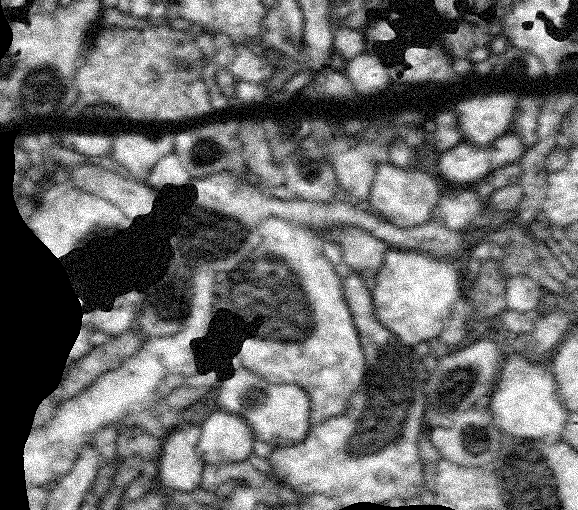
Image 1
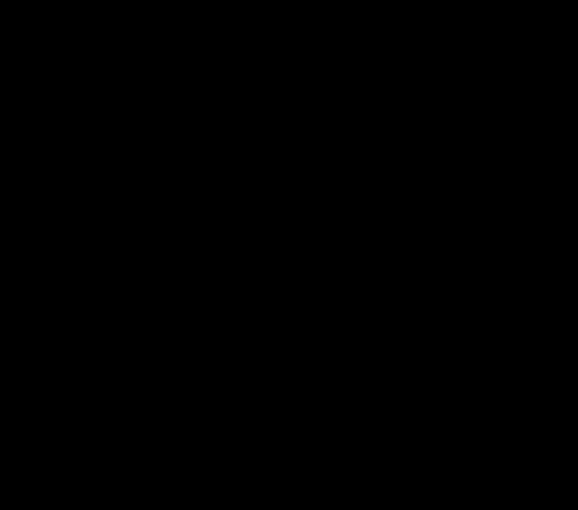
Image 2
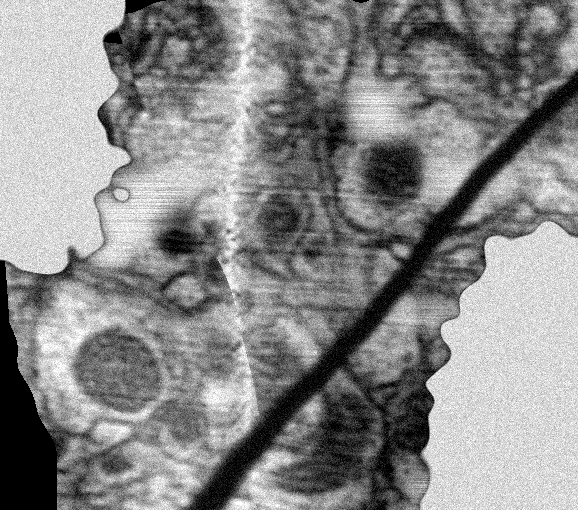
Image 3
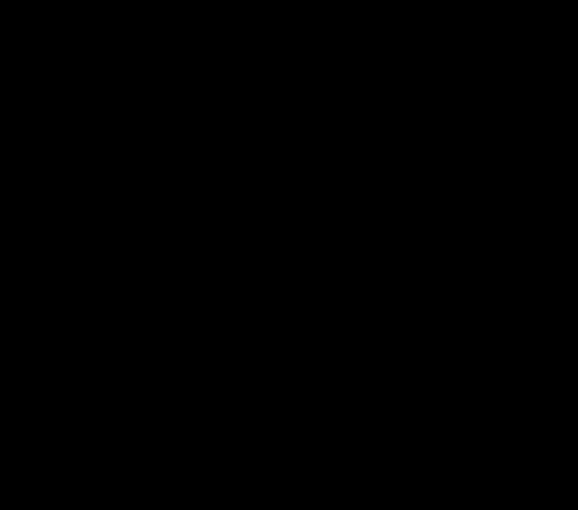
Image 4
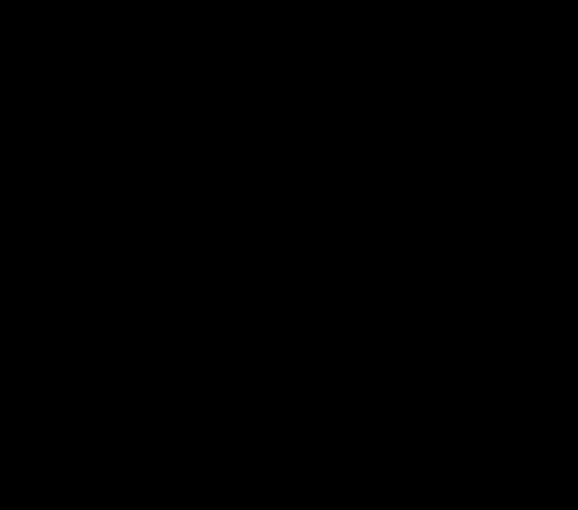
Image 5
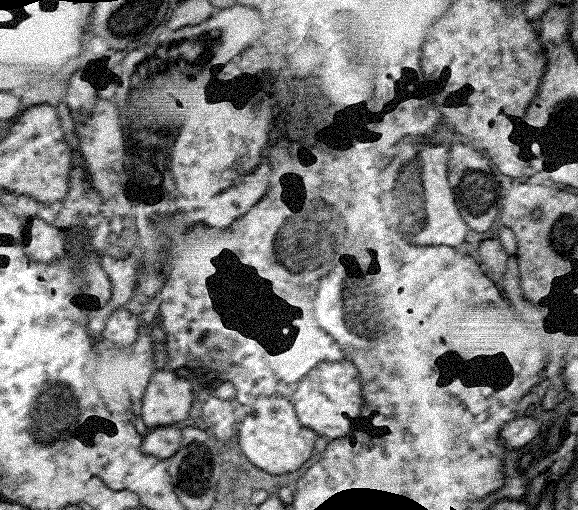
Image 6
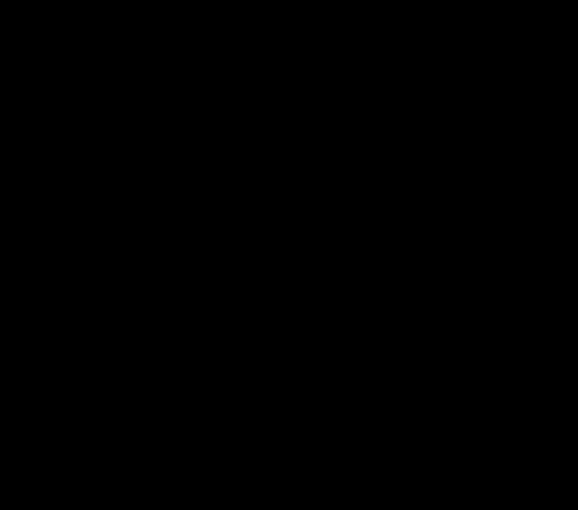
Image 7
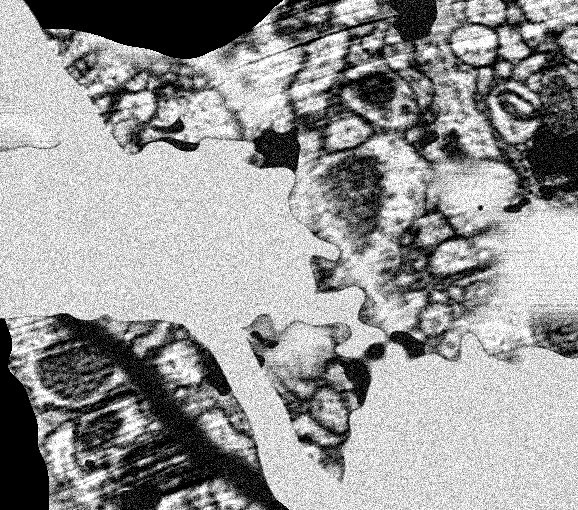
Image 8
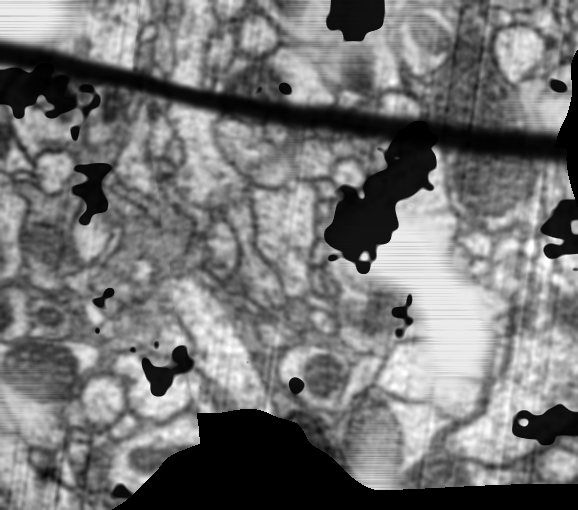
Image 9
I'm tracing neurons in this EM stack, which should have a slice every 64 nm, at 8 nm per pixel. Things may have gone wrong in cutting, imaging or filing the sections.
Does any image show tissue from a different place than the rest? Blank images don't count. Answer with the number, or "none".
6

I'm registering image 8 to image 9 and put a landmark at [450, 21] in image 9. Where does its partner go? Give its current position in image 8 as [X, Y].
[536, 95]

